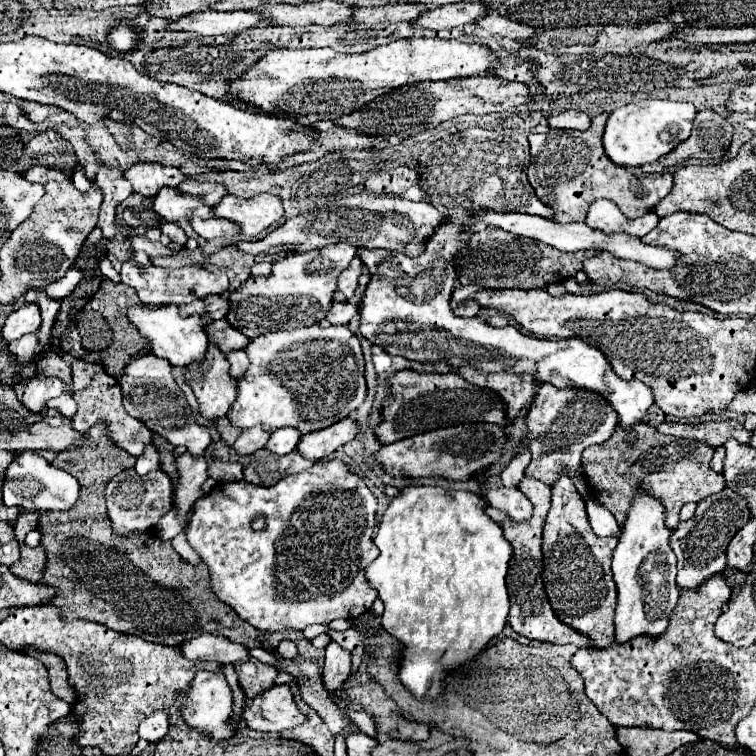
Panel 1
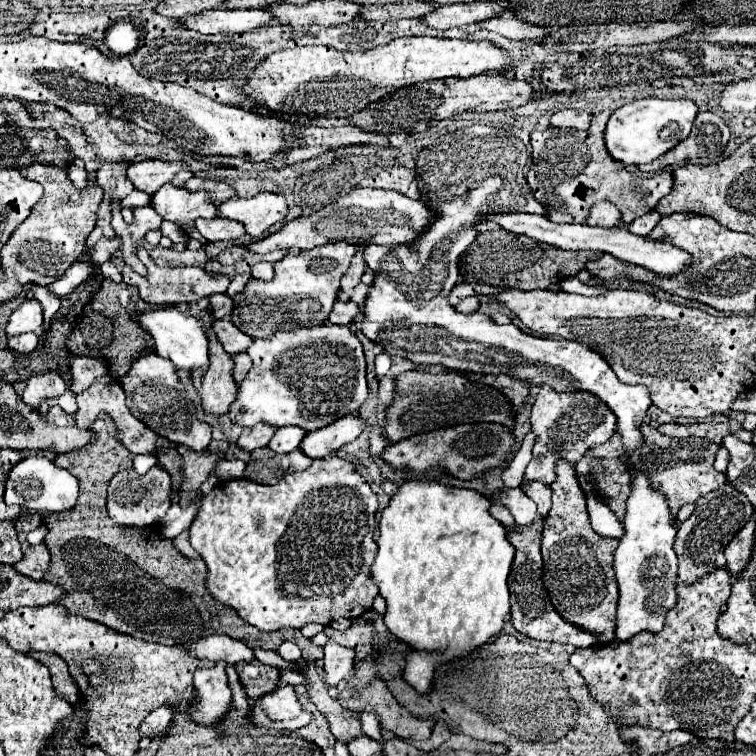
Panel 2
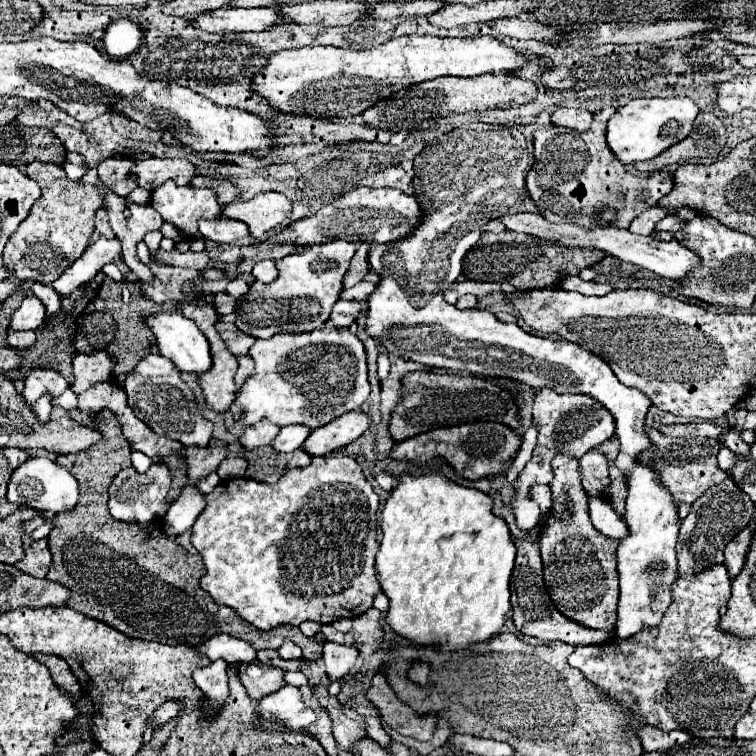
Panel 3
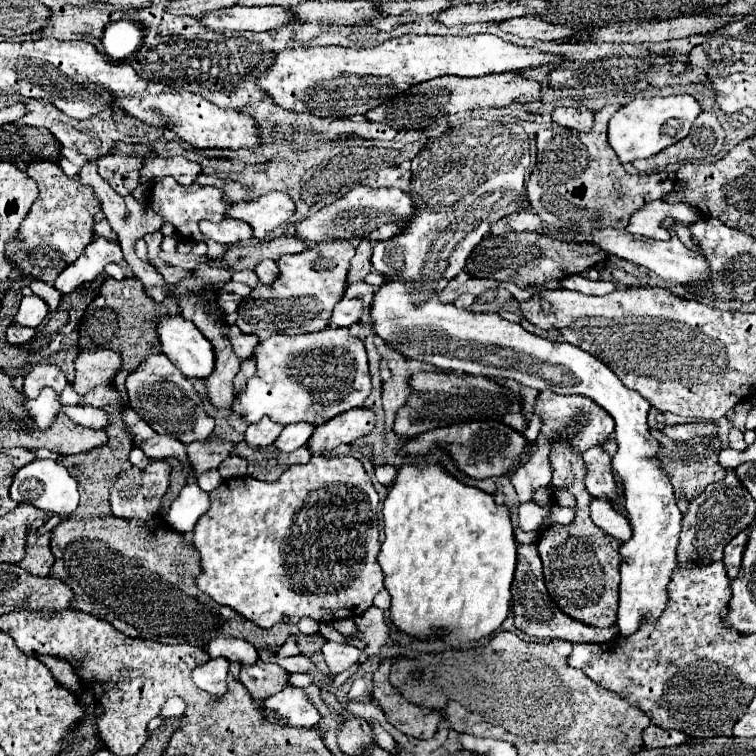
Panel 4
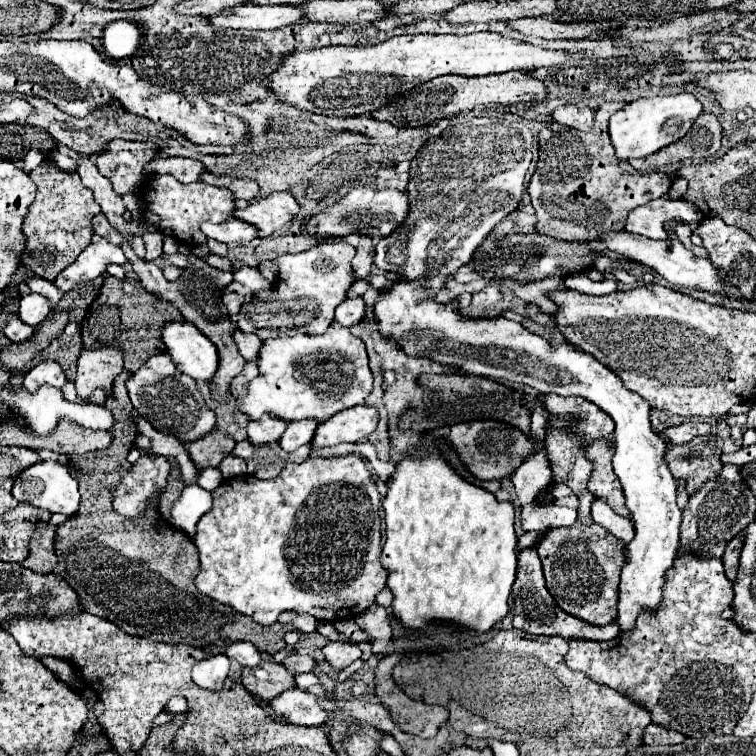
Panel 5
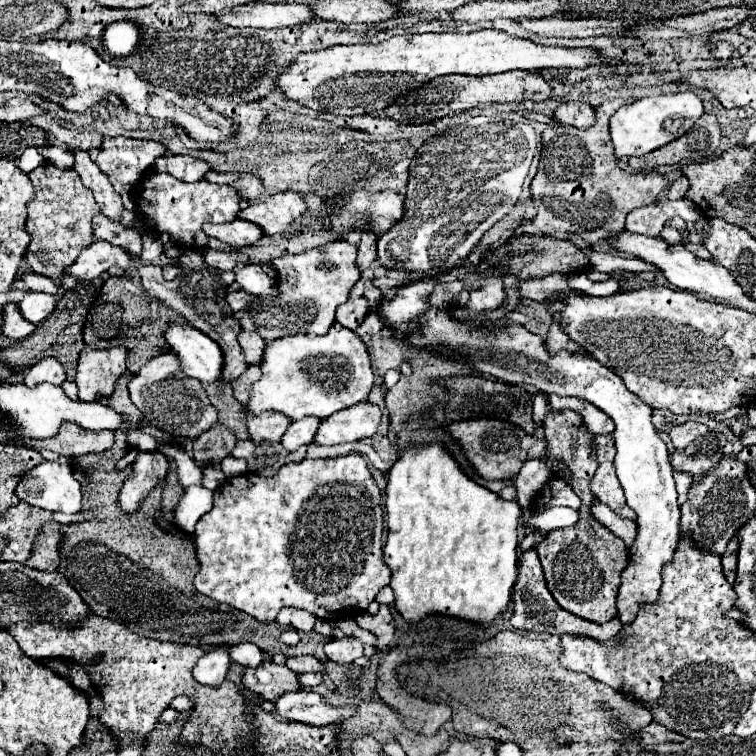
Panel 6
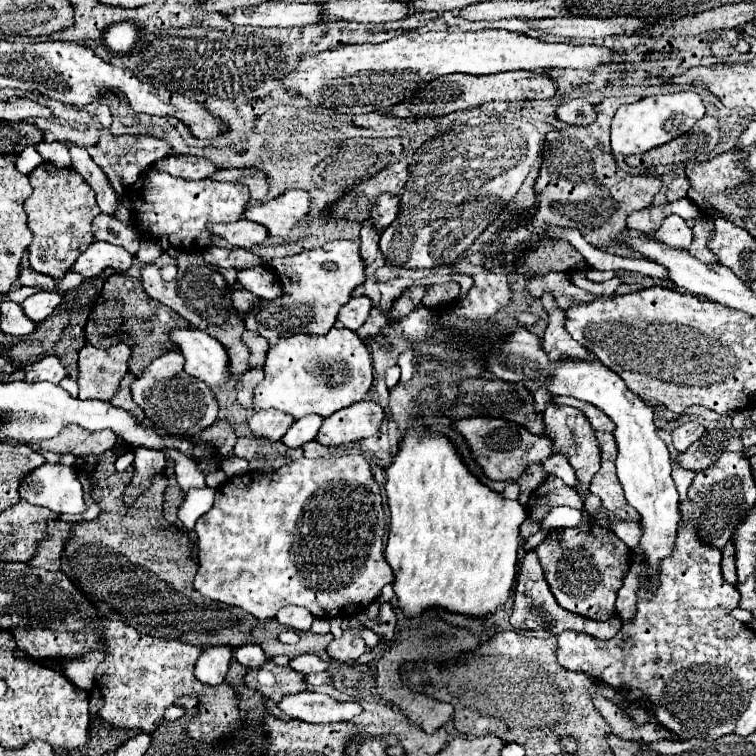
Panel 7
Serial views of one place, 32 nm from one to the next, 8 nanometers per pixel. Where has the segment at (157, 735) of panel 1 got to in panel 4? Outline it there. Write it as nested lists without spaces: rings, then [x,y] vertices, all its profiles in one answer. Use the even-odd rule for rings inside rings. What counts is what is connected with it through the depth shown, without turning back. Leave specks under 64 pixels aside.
[[[180,697],[169,698],[162,706],[159,715],[164,719],[168,719],[172,716],[181,716],[184,714],[186,704]]]

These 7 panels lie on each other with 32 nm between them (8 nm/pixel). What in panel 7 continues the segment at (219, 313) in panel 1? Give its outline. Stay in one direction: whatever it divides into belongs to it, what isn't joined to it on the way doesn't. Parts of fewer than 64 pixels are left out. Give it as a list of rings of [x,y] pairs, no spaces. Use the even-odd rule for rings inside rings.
[[[234,290],[232,294],[230,294],[230,302],[232,302],[232,306],[234,306],[234,310],[238,310],[238,312],[246,312],[246,310],[250,310],[252,306],[254,306],[254,302],[256,302],[256,296],[252,294],[252,292],[248,292],[248,290]]]

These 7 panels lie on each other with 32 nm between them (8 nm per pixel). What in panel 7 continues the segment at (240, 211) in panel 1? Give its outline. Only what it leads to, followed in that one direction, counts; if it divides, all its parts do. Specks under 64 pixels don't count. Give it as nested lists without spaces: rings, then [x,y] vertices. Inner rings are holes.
[[[288,190],[268,202],[248,206],[244,218],[266,226],[270,236],[290,238],[296,222],[310,210],[310,198],[304,190]]]

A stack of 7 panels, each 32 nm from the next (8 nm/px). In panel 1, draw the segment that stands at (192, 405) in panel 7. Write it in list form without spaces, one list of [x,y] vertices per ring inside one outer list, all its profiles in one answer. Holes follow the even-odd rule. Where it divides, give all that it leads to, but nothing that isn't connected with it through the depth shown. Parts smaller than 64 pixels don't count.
[[[154,354],[140,356],[124,366],[124,374],[118,378],[120,390],[122,390],[122,402],[126,412],[146,424],[152,432],[164,436],[172,446],[184,446],[192,456],[202,456],[206,446],[212,442],[210,432],[202,426],[198,426],[192,418],[190,406],[186,404],[186,398],[178,384],[172,378],[168,360],[162,360]]]

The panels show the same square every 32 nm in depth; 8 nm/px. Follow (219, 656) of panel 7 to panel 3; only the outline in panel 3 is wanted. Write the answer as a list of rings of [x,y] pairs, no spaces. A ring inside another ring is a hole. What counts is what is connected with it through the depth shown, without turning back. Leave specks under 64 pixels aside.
[[[224,660],[212,662],[206,668],[194,672],[194,684],[202,690],[202,712],[206,718],[212,718],[228,700],[228,664]]]

